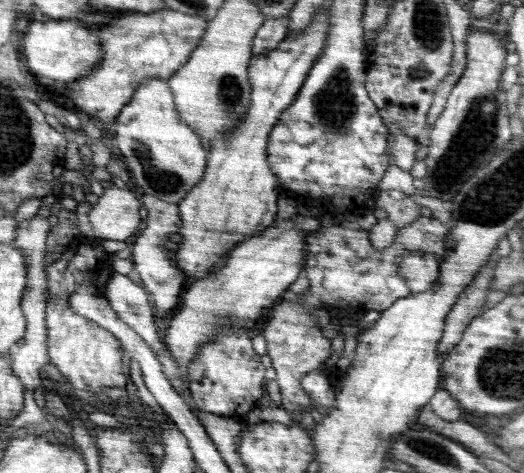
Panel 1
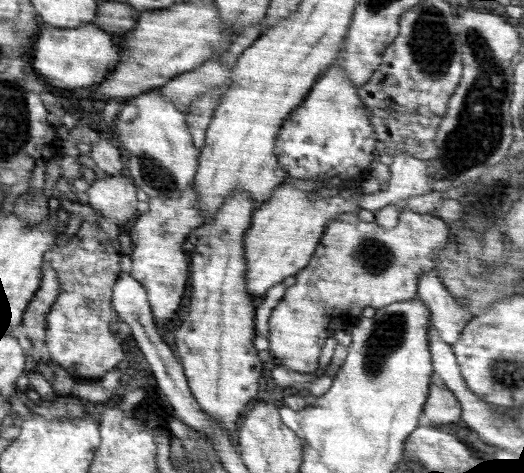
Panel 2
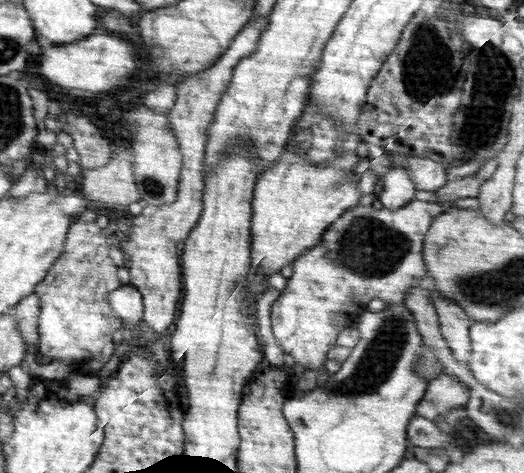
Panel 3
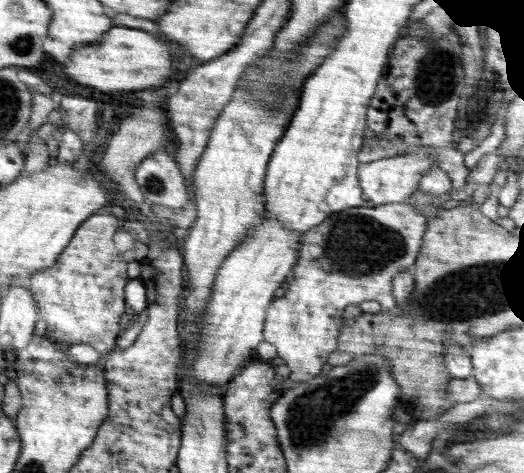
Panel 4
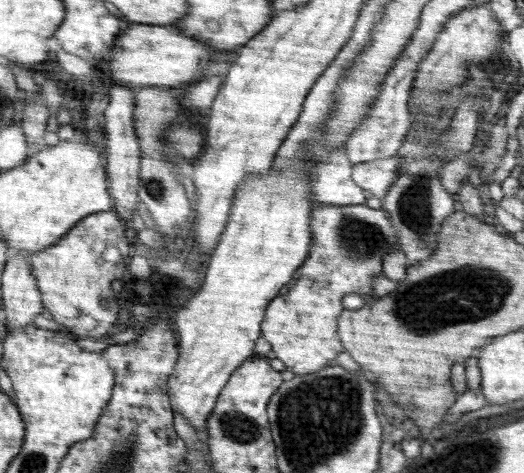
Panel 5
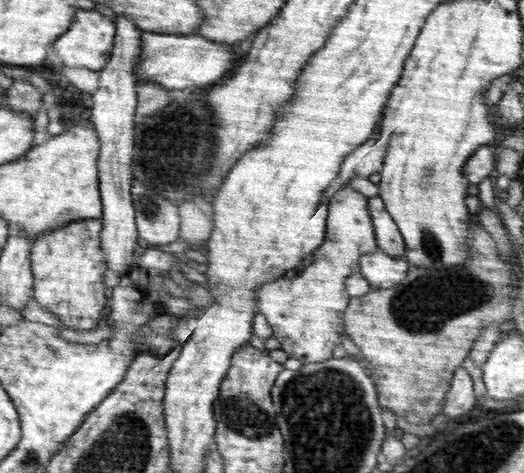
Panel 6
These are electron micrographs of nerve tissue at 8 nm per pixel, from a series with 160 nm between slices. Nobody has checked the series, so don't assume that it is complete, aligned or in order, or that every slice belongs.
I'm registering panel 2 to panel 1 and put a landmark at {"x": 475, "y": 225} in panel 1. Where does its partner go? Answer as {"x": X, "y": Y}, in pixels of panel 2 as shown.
{"x": 475, "y": 225}

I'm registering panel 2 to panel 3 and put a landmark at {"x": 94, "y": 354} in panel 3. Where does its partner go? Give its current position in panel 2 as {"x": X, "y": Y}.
{"x": 99, "y": 350}

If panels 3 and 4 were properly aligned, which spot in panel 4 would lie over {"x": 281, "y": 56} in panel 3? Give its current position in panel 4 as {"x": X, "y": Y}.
{"x": 286, "y": 52}

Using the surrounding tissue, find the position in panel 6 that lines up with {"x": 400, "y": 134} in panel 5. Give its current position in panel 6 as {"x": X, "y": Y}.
{"x": 407, "y": 127}

